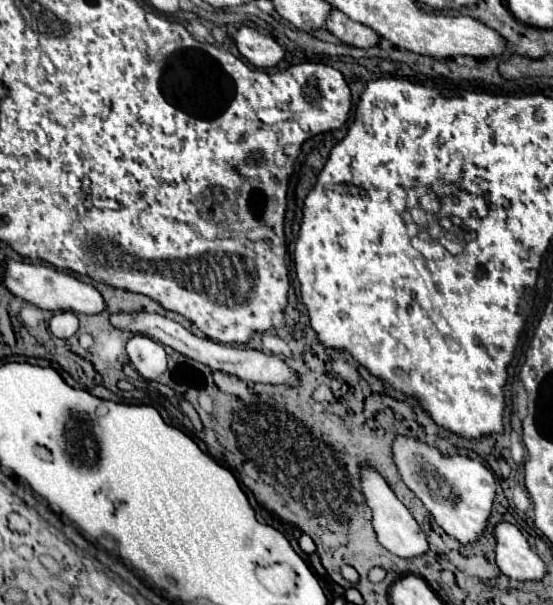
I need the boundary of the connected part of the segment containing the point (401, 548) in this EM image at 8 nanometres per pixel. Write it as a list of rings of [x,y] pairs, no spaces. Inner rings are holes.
[[[364,462],[360,466],[358,476],[360,476],[360,488],[362,488],[362,494],[366,498],[366,504],[372,510],[372,526],[374,526],[378,542],[388,552],[392,552],[392,554],[396,554],[400,558],[422,556],[428,550],[426,536],[420,530],[420,526],[414,520],[414,516],[408,512],[408,508],[398,500],[398,496],[392,492],[392,488],[388,486],[388,482],[382,478],[382,474],[374,466],[370,466],[368,462]]]

